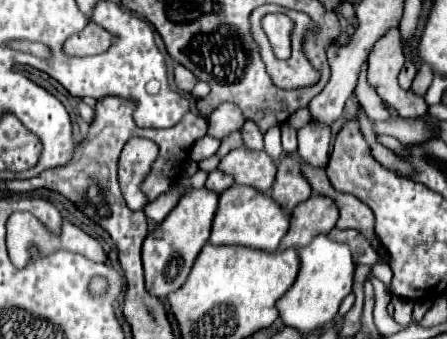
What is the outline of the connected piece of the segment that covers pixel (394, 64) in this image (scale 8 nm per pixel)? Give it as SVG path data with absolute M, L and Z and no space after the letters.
M391 30L383 40L379 40L369 54L367 82L375 88L381 102L395 110L401 118L423 116L423 98L415 98L397 84L397 74L405 64L405 54L401 48L399 30Z

